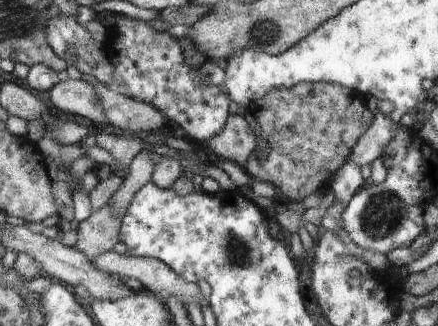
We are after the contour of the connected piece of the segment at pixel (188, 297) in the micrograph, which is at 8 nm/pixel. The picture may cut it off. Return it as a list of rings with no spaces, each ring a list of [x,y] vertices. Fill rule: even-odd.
[[[109,248],[108,253],[102,253],[102,255],[98,255],[96,259],[92,258],[92,263],[94,263],[96,269],[100,269],[100,271],[104,271],[104,273],[108,273],[108,275],[116,275],[116,277],[123,280],[133,277],[136,281],[142,283],[145,291],[154,293],[158,299],[162,299],[164,302],[166,302],[166,299],[170,299],[170,297],[178,297],[178,299],[182,299],[187,306],[190,305],[190,303],[194,303],[194,301],[196,301],[198,305],[204,305],[204,297],[202,297],[202,293],[200,293],[200,287],[197,282],[184,281],[180,275],[172,273],[172,269],[168,269],[167,265],[164,265],[162,261],[158,261],[157,259],[131,256],[128,254],[119,255],[113,249]]]

